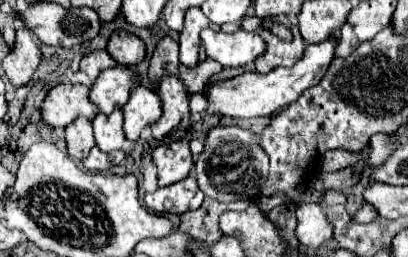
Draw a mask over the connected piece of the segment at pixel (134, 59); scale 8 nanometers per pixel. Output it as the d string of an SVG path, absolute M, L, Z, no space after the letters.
M122 29L110 35L106 49L120 65L138 65L146 55L144 41Z

